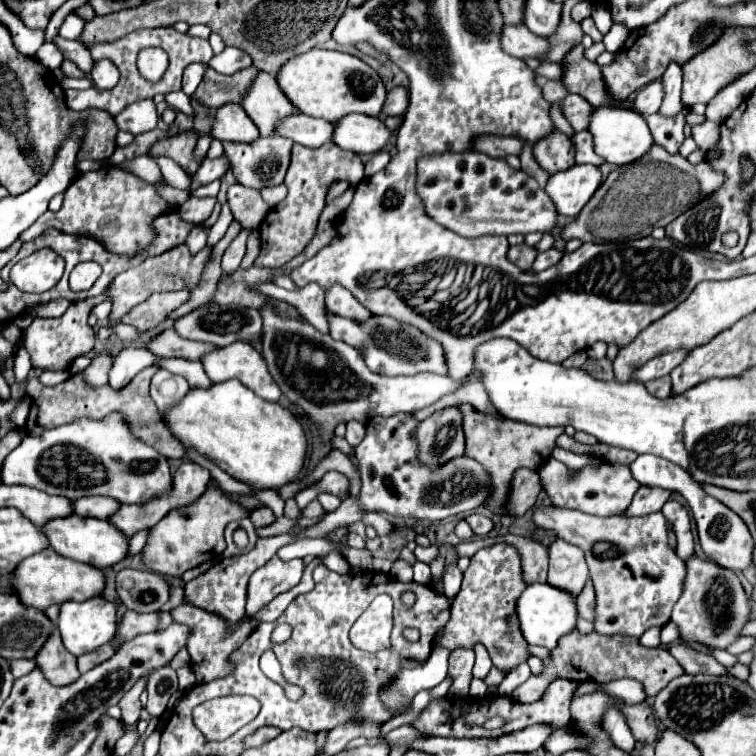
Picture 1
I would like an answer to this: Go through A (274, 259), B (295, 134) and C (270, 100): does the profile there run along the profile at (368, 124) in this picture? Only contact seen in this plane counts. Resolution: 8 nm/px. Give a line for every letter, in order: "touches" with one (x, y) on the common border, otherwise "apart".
A: touches (343, 149)
B: touches (332, 131)
C: apart

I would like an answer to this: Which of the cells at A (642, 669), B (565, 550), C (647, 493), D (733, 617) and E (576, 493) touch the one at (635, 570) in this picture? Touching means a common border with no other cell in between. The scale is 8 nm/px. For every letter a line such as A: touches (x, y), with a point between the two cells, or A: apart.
A: touches (617, 633)
B: touches (580, 550)
C: touches (642, 515)
D: touches (682, 591)
E: touches (587, 513)

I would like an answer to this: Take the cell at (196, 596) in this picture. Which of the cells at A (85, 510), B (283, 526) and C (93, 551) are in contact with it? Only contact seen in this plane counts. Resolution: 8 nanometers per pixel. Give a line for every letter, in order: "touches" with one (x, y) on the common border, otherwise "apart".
A: apart
B: touches (280, 533)
C: apart

